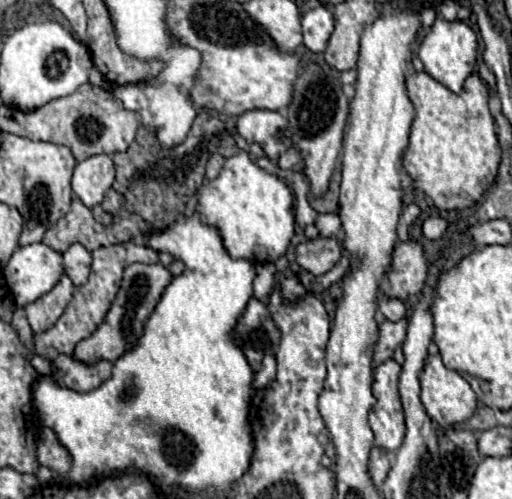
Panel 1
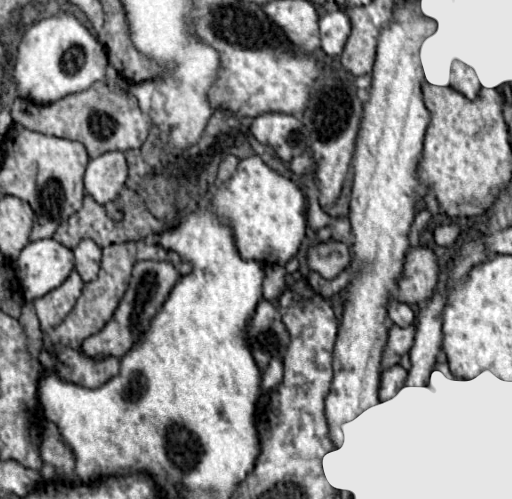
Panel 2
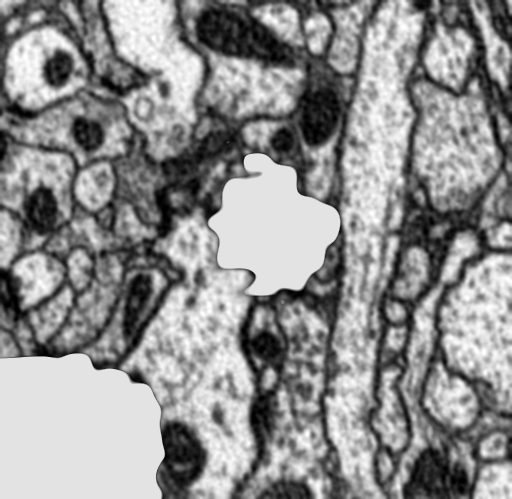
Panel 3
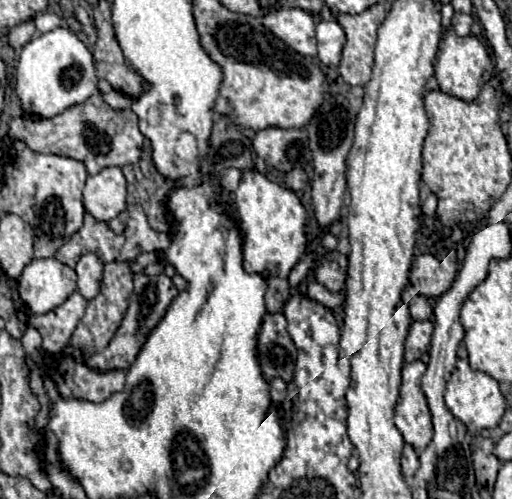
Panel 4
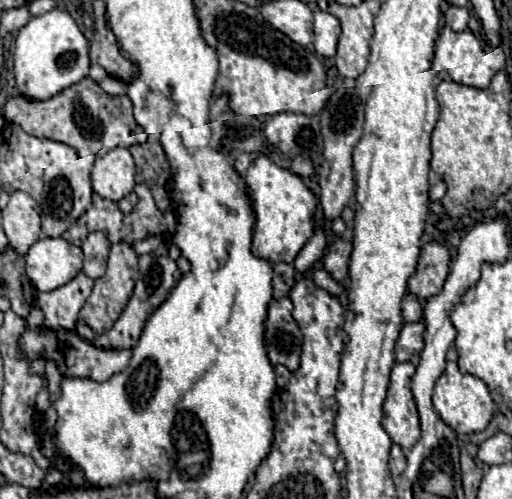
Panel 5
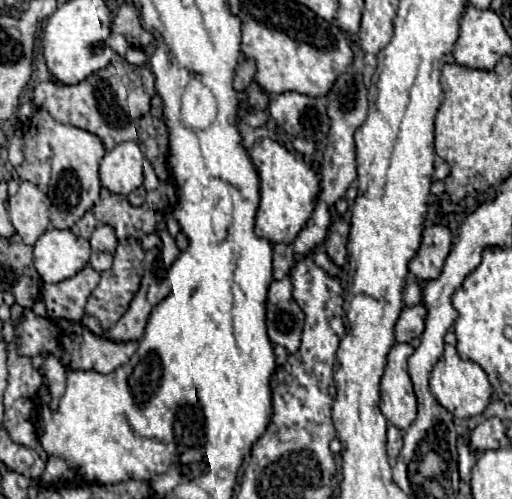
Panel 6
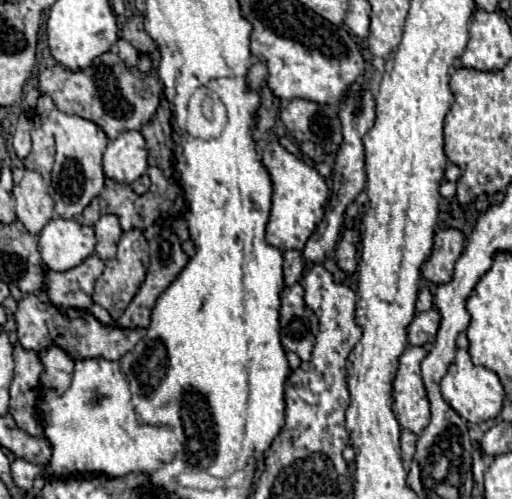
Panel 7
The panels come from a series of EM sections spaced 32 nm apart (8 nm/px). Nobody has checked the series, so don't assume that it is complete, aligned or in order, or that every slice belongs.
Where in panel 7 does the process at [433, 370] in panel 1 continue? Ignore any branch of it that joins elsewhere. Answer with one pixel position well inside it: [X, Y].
[477, 393]

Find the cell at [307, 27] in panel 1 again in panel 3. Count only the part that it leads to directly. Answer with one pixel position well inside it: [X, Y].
[318, 28]

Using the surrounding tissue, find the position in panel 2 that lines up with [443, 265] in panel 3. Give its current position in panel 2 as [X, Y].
[451, 268]

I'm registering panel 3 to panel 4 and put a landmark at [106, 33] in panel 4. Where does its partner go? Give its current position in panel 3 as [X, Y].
[93, 25]

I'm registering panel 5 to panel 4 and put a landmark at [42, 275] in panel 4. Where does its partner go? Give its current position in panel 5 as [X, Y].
[48, 253]

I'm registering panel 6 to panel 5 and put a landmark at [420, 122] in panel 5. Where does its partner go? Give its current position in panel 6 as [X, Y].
[424, 105]

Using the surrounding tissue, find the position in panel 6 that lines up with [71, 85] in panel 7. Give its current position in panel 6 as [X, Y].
[68, 96]

